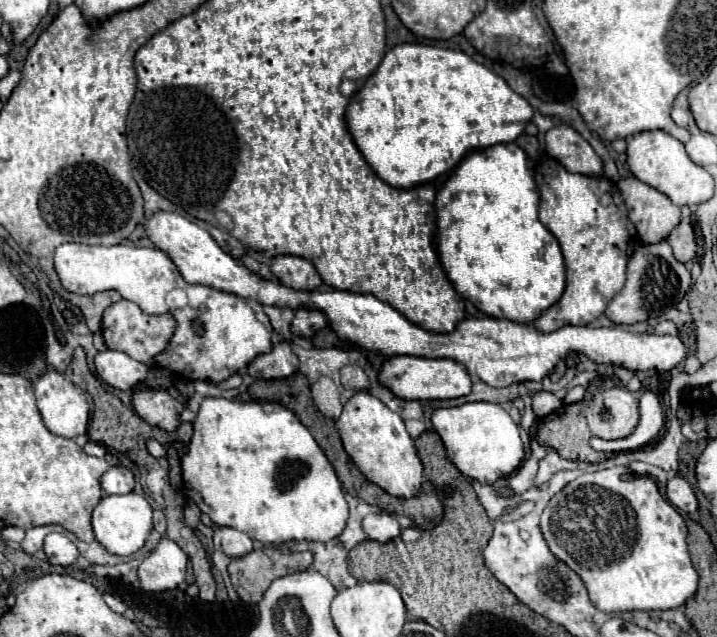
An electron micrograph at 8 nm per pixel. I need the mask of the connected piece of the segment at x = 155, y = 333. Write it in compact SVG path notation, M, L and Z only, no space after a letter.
M129 300L115 302L103 314L103 338L105 338L105 344L111 350L121 350L121 352L129 354L131 358L137 358L139 362L145 362L145 364L151 364L153 356L165 350L165 346L169 344L169 340L173 336L173 330L175 330L173 316L169 316L169 314L165 314L165 316L149 316L137 304L129 302Z

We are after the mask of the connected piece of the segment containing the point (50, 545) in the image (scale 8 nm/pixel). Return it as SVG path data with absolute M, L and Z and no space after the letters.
M57 532L47 534L43 550L45 550L47 562L53 564L53 566L71 566L79 558L77 546L67 536L57 534Z

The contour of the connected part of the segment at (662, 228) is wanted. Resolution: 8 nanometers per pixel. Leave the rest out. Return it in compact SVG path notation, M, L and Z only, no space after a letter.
M635 176L617 182L629 210L629 220L635 224L639 238L647 244L665 240L681 222L681 210L665 194L643 184Z

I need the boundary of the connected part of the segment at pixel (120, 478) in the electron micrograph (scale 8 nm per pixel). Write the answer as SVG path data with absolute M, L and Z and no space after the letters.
M115 466L107 470L101 478L101 486L105 494L127 494L133 490L133 484L135 484L133 474L125 466Z

